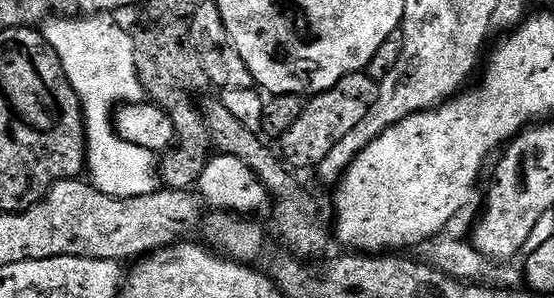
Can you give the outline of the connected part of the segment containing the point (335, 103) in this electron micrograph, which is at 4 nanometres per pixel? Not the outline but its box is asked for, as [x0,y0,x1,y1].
[281,72,379,168]

